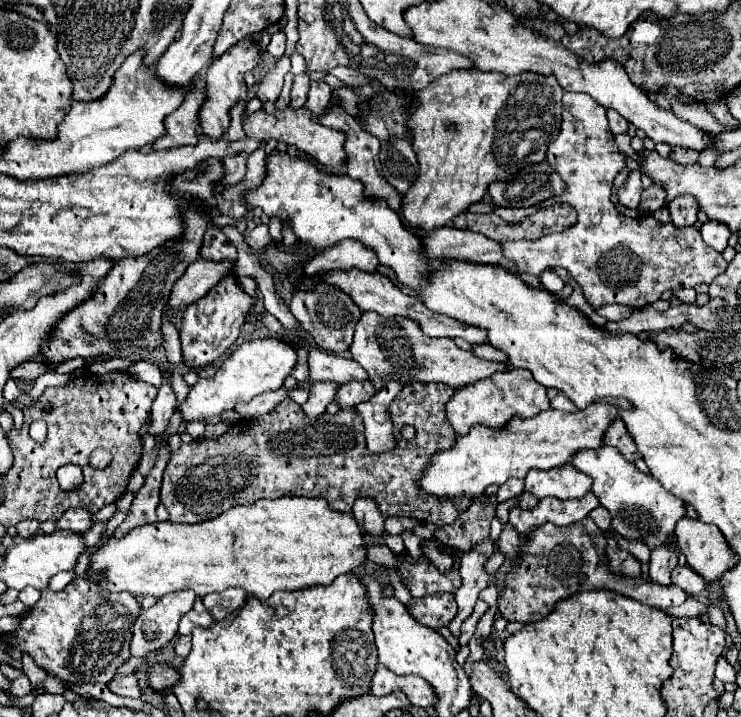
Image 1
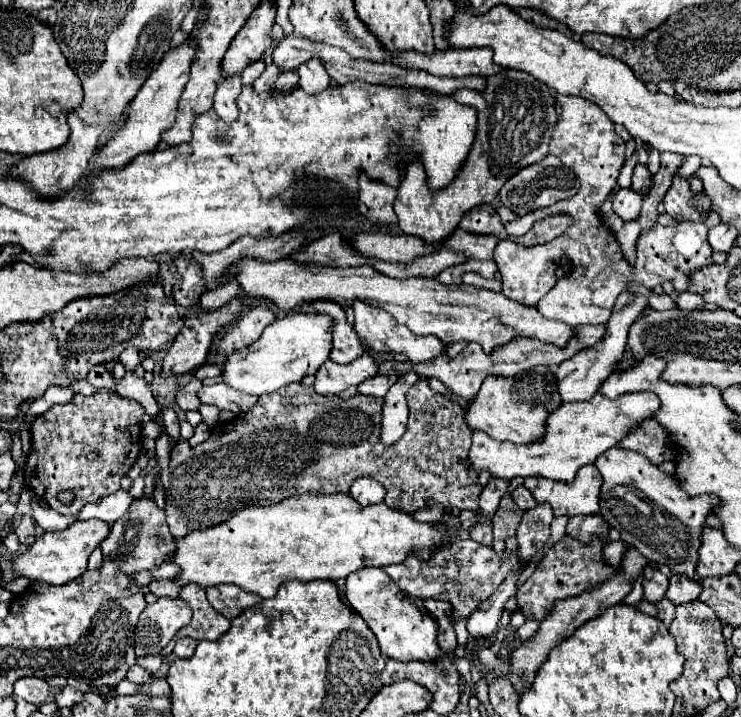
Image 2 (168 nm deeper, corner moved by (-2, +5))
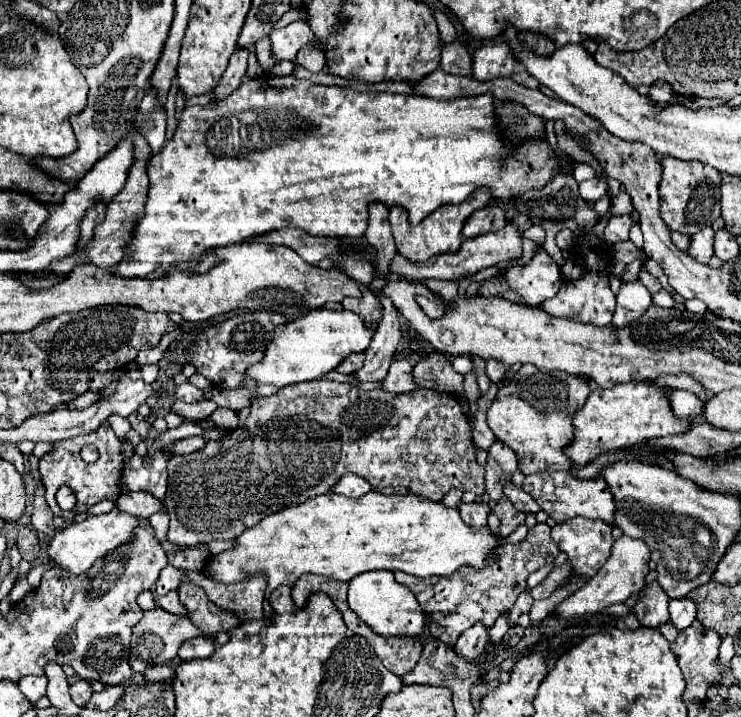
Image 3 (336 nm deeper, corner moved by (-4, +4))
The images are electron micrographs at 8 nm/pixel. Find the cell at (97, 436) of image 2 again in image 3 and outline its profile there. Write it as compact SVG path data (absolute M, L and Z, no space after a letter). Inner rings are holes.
M104 421L104 425L100 425L96 431L92 433L86 433L86 435L78 435L78 437L72 437L72 439L64 439L60 443L54 443L54 449L48 451L42 459L40 459L40 473L42 477L48 477L44 479L44 485L46 485L46 502L52 509L54 517L64 517L66 521L74 521L74 515L76 513L86 513L88 507L96 505L98 501L104 501L104 499L110 499L114 501L118 495L120 495L120 483L122 483L122 473L124 473L124 455L122 455L122 443L124 439L120 439L108 421ZM84 445L94 445L100 453L98 461L96 463L84 463L82 457L80 457L80 449ZM62 485L68 485L74 493L76 493L76 507L70 511L70 513L64 513L60 511L60 507L56 505L56 491L62 487Z

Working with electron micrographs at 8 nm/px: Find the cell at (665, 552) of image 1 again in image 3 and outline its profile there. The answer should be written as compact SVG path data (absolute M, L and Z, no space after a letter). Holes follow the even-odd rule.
M658 581L644 585L644 589L640 591L640 597L634 605L634 613L638 615L640 625L644 625L644 627L658 627L658 625L670 621L668 595L664 593L664 589L660 589Z

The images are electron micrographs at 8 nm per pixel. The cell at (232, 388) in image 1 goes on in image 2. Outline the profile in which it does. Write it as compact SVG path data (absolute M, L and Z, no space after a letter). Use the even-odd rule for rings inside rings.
M286 314L264 328L264 334L242 352L228 356L222 372L222 382L228 386L260 396L276 392L282 386L300 382L304 376L316 374L330 356L334 318L328 314Z

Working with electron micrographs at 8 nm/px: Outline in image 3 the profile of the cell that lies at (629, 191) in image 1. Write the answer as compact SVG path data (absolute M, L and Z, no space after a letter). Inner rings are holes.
M614 215L606 229L604 229L604 239L606 243L616 243L616 241L626 241L628 239L628 231L630 231L632 219L630 215Z

